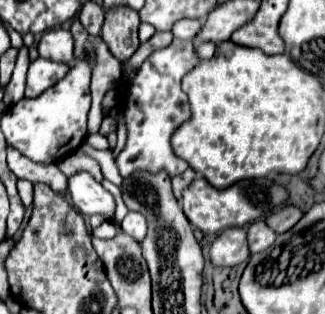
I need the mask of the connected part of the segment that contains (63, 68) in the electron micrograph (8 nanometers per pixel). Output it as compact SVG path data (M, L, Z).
M38 57L30 63L28 81L26 81L26 97L38 97L42 91L56 85L68 73L68 65L60 65L48 59Z

